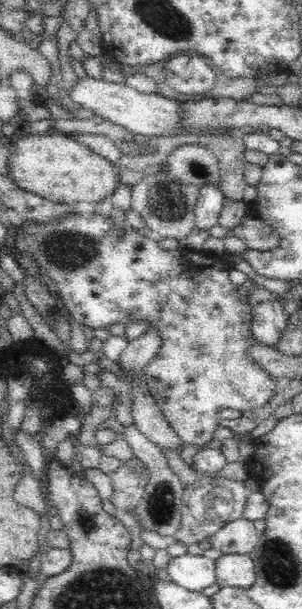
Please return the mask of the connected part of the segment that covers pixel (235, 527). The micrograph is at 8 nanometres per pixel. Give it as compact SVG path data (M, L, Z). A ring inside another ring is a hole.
M238 519L226 523L211 539L212 549L222 554L249 555L258 544L260 535L256 532L253 522Z

